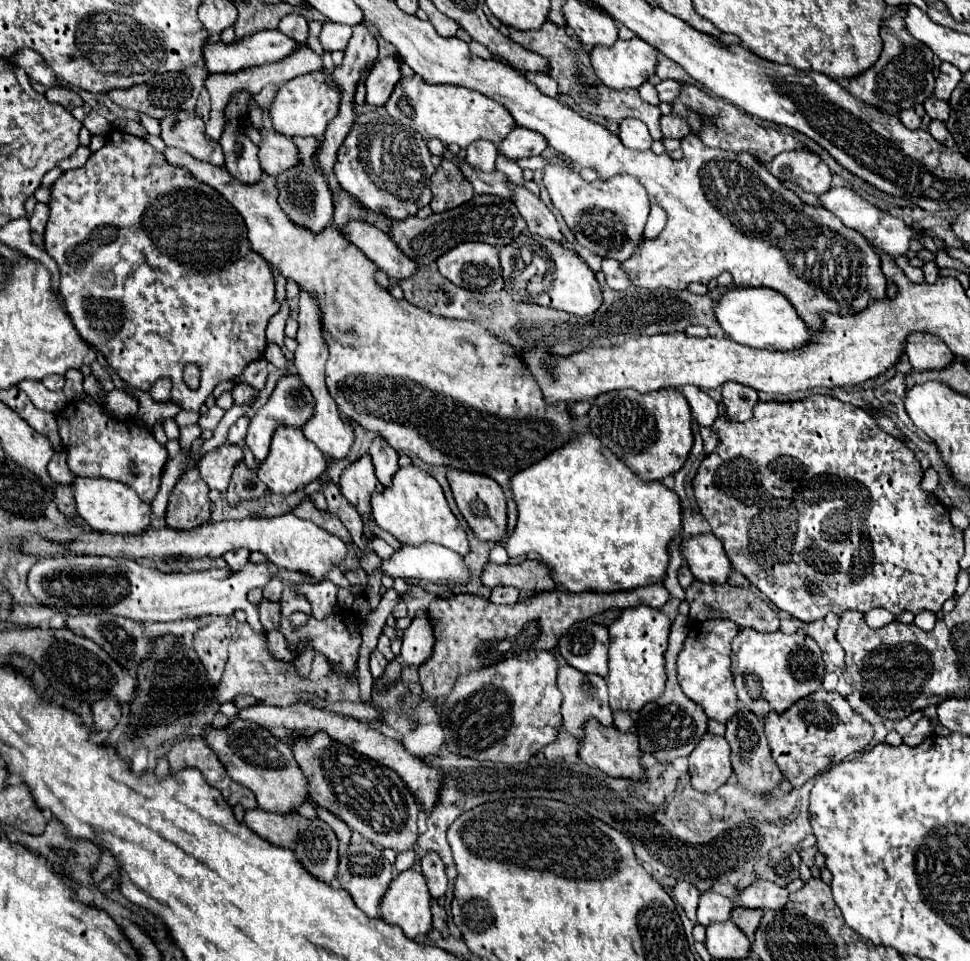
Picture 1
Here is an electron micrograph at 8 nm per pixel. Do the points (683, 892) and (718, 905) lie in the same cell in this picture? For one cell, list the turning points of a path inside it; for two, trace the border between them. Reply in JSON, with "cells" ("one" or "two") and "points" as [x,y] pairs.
{"cells":"two","points":[[696,923],[696,911],[699,903],[700,893]]}

